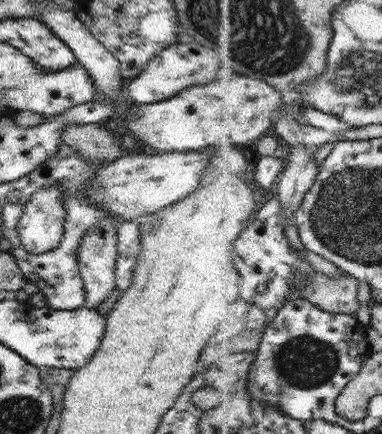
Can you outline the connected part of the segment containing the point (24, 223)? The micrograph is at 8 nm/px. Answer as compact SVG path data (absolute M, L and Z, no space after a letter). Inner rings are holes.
M60 184L35 191L17 223L17 234L28 253L40 255L59 246L65 232L67 209Z

